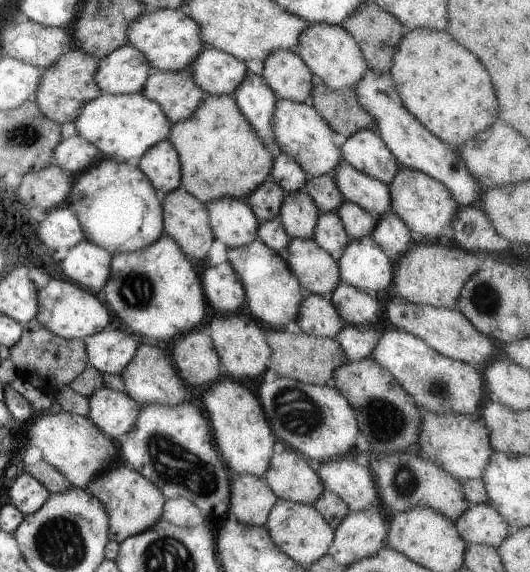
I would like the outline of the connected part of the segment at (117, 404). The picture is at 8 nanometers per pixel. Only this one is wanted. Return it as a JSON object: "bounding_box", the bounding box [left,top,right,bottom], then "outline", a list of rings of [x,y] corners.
{"bounding_box":[87,387,140,438],"outline":[[[106,387],[89,398],[87,418],[108,438],[120,438],[134,429],[140,405],[127,394]]]}

